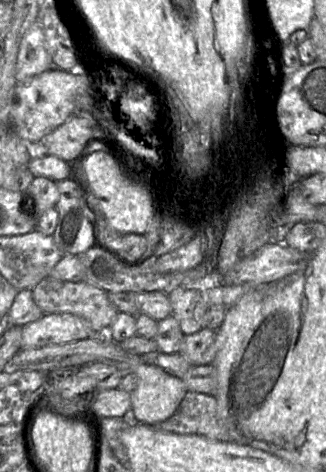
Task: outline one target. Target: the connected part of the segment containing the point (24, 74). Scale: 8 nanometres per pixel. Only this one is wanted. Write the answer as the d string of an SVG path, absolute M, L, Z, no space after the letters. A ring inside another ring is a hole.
M36 20L22 35L17 54L15 79L17 84L54 68L48 53L44 33Z

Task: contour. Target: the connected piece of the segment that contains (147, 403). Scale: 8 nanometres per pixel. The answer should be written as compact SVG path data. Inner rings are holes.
M129 365L129 372L135 373L138 384L131 392L132 410L138 424L157 425L169 419L178 409L181 401L188 392L184 382L160 368L149 365Z

